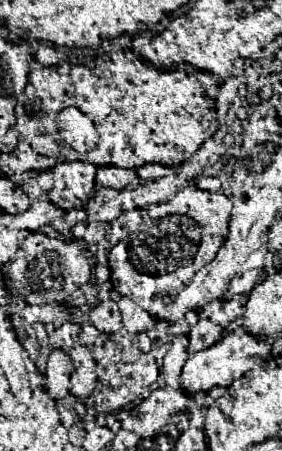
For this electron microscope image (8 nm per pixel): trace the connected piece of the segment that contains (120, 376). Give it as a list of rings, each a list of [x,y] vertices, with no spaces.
[[[84,323],[80,329],[80,341],[86,351],[90,351],[90,357],[96,363],[96,389],[92,393],[92,401],[96,407],[105,409],[105,414],[113,413],[139,399],[143,391],[158,377],[154,357],[140,353],[134,345],[134,337],[124,329],[116,331],[114,335],[102,335],[90,323]]]

